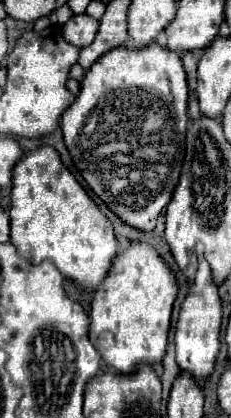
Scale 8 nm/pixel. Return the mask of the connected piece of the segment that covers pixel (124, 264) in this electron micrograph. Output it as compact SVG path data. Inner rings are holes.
M129 242L127 248L115 256L105 280L97 286L93 300L91 300L91 312L89 312L89 340L97 348L97 352L103 356L105 364L115 368L117 372L133 372L139 364L157 364L161 362L165 350L167 350L167 338L171 328L171 310L177 296L177 280L171 268L163 262L159 252L151 244L143 242Z

